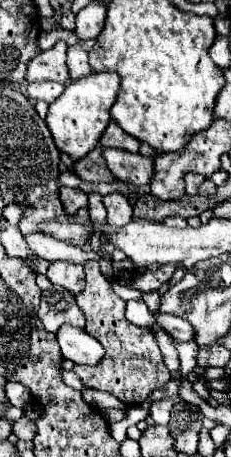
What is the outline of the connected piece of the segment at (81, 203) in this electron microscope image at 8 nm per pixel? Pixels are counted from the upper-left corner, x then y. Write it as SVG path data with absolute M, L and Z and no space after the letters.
M61 186L61 202L63 202L63 210L67 214L75 214L79 208L87 206L87 194L83 194L77 188L65 188Z

